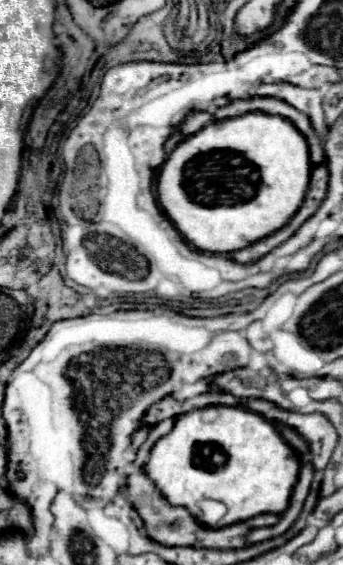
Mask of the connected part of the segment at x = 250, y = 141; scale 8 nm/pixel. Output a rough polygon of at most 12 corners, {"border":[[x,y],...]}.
{"border":[[248,112],[176,146],[158,200],[204,252],[280,230],[310,186],[292,122]]}

